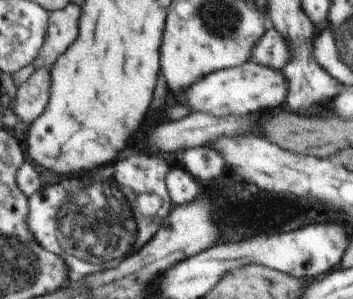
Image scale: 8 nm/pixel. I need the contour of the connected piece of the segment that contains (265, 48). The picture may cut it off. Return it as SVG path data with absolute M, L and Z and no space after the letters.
M271 26L254 49L251 60L267 67L283 70L292 57L290 41L277 28Z

